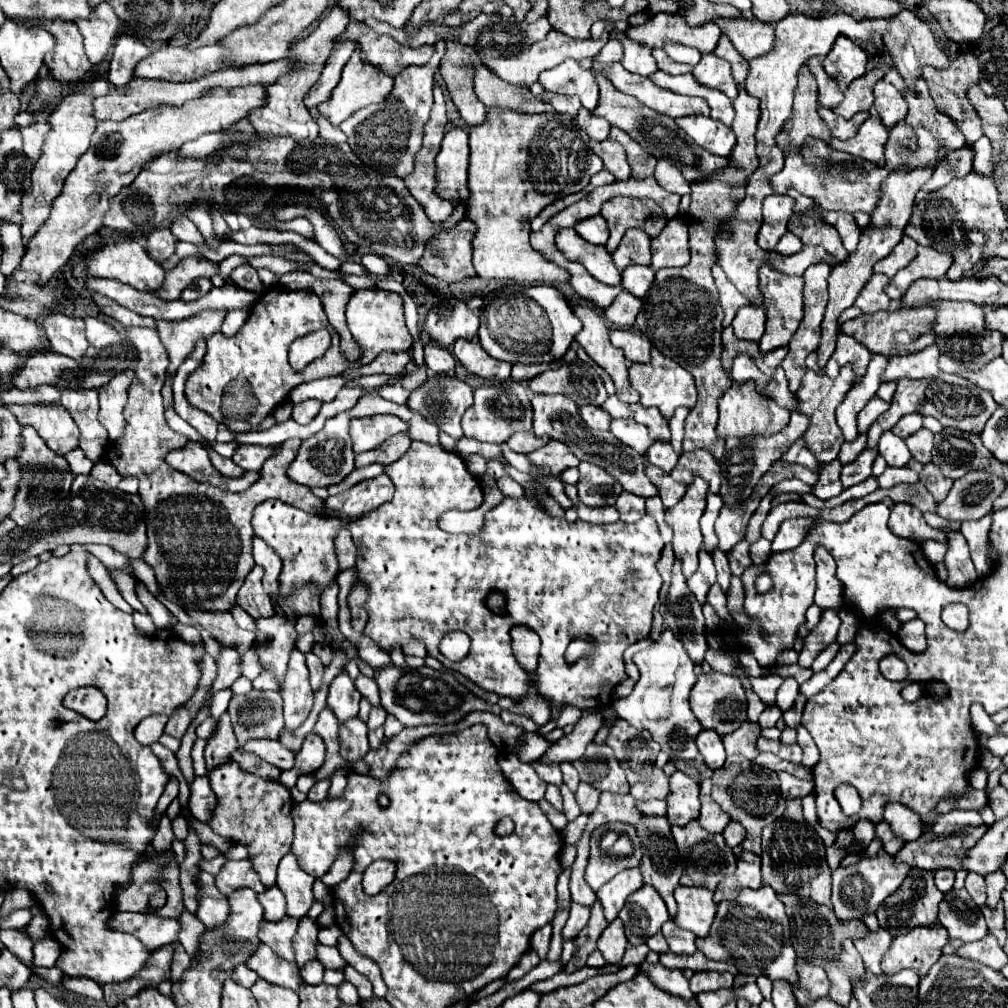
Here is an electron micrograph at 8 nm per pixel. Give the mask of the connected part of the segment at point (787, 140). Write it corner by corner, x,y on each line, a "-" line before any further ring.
801,68
793,100
793,116
777,136
777,146
783,152
803,148
807,138
831,140
831,132
817,114
817,84
807,68

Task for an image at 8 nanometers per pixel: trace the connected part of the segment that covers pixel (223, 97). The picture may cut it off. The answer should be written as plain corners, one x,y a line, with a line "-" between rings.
263,86
233,88
233,90
215,88
197,100
185,102
181,108
163,106
145,110
141,114
133,114
121,122
115,120
97,122
97,130
91,136
89,150
81,156
73,172
67,176
63,192
57,196
57,200
53,200
49,220
29,240
27,252
21,260
21,268
39,272
41,282
47,282
55,274
55,270
59,270
73,256
75,246
103,226
103,216
109,210
109,198
113,198
125,186
129,186
147,162
151,162
161,154
179,150
183,142
195,140
201,134
231,128
235,122
245,118
249,110
261,106
263,102
265,102

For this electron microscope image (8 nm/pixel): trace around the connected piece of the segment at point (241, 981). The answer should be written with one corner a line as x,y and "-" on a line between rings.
239,964
235,970
233,970
233,974
231,974
231,978
239,984
239,986
243,986
243,988
251,988
255,982
257,982
257,972
253,972
251,968
247,968
245,964

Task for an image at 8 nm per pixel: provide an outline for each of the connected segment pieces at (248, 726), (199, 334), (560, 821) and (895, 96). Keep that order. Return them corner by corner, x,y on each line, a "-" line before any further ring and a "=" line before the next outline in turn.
251,690
247,696
233,696
229,714
233,716
239,746
251,738
277,740
283,730
283,700
279,692
=
201,312
195,318
187,318
181,322
171,322
171,332
165,332
165,320
157,322
159,328
159,338
167,348
169,354
169,368
167,374
175,374
177,368
183,364
183,360
195,350
197,340
209,340
209,336
213,336
215,332
221,330
225,312
=
541,800
539,802
539,808
543,810
543,814
549,818
549,822
555,826
555,830
563,830
565,828
565,824
567,824
567,818
565,818
565,814
563,812
557,812
555,808
551,808
551,804
547,802
547,800
=
879,80
875,84
875,110
887,128
893,128
907,114
905,96
889,82

